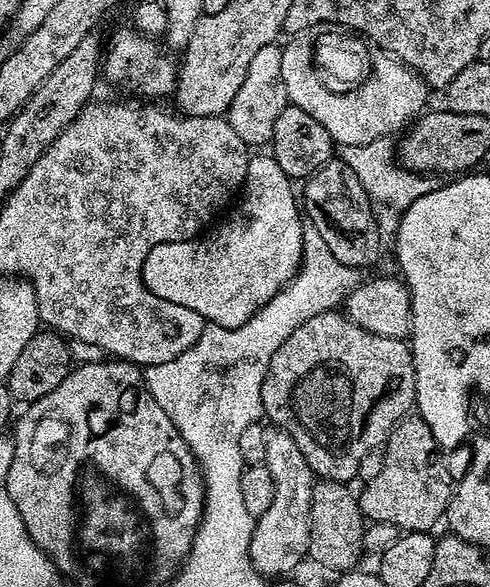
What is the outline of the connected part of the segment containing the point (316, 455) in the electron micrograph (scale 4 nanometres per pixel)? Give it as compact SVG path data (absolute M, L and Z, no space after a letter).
M326 310L318 316L307 318L307 322L300 324L286 338L283 346L275 350L263 378L261 407L276 427L294 439L303 458L311 466L314 477L349 482L369 448L379 447L388 436L390 439L397 421L412 409L409 407L418 396L419 382L415 378L413 353L405 340L368 332L348 315L337 310Z

